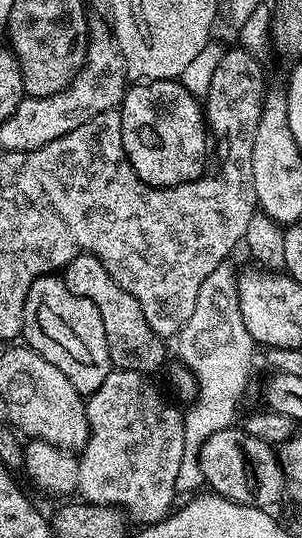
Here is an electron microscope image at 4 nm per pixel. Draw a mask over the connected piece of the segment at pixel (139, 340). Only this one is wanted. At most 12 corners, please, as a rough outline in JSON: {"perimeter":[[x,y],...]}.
{"perimeter":[[82,253],[65,287],[101,311],[112,366],[155,375],[167,357],[141,303]]}

